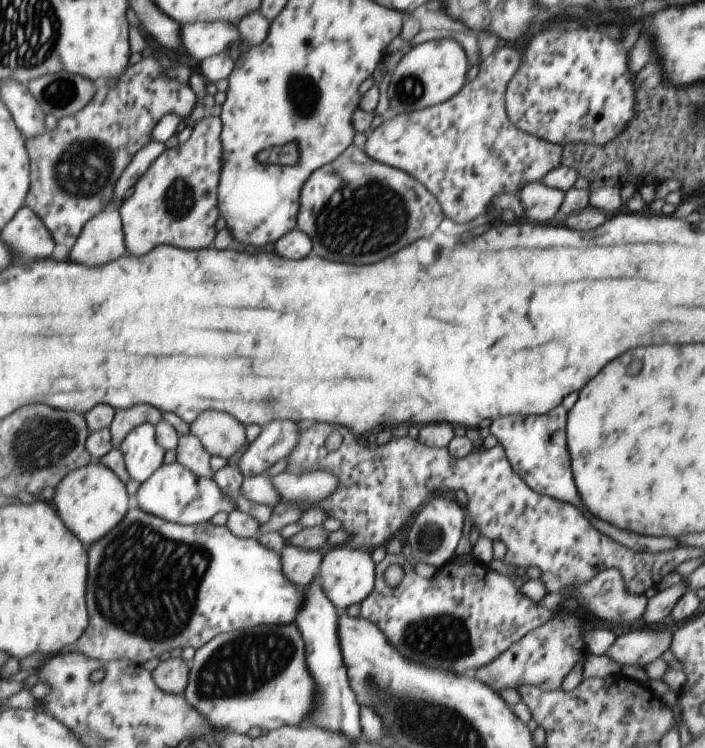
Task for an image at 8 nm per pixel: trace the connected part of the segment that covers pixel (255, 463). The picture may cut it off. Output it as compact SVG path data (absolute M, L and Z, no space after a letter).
M290 419L268 422L235 461L239 472L243 477L266 474L270 466L295 448L301 433L299 425Z

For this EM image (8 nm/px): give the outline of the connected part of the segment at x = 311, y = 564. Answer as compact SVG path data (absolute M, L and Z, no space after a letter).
M287 544L279 554L285 578L301 590L315 579L320 562L323 560L317 550L303 550Z

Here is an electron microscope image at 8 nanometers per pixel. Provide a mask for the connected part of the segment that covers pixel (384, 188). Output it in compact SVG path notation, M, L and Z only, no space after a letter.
M355 145L348 146L339 157L328 162L329 166L320 166L317 174L305 182L301 192L301 214L296 216L296 228L305 230L311 238L311 248L319 258L329 258L335 262L353 262L353 264L373 264L385 256L395 254L399 248L411 244L413 240L431 234L443 220L439 200L429 194L424 183L399 170L387 166L363 154Z

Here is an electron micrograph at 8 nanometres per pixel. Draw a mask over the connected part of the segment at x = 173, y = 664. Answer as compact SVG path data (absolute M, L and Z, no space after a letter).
M172 653L166 660L159 661L152 670L153 682L162 691L183 695L188 681L188 667L189 663L183 661L178 653Z

